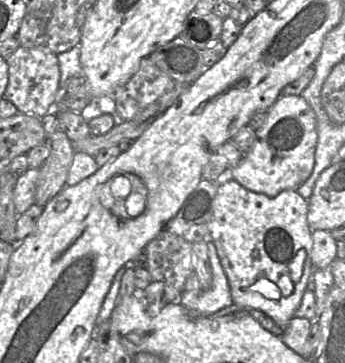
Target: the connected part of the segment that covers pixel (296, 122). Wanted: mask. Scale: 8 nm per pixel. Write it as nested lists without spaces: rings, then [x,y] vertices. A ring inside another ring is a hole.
[[[281,94],[267,111],[267,118],[257,131],[256,141],[242,160],[225,175],[243,187],[256,193],[273,197],[284,190],[297,190],[312,174],[315,165],[315,150],[318,141],[317,121],[309,103],[300,95]]]

